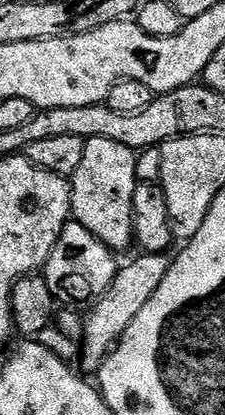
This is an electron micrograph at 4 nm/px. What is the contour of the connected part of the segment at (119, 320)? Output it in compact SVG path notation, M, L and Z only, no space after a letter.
M140 253L137 259L117 270L114 281L110 281L110 289L106 289L104 296L92 304L90 310L83 316L84 337L79 348L78 363L92 373L99 372L112 348L120 342L121 337L130 329L130 321L138 317L138 312L146 306L146 301L154 297L154 293L162 285L162 277L170 269L173 260L167 254Z

